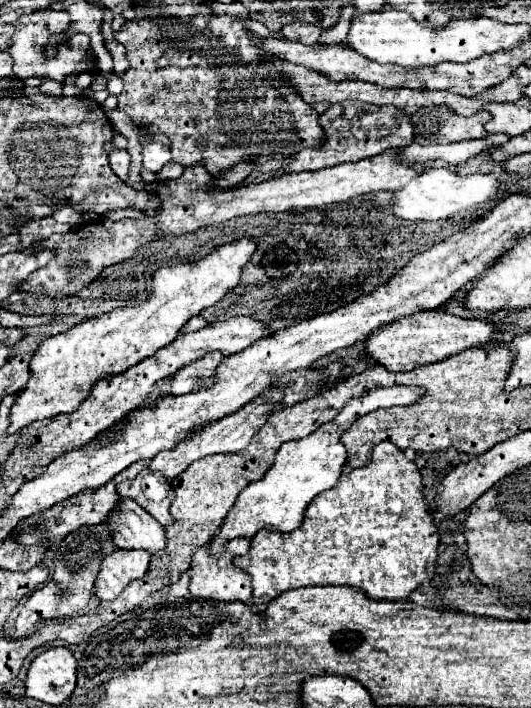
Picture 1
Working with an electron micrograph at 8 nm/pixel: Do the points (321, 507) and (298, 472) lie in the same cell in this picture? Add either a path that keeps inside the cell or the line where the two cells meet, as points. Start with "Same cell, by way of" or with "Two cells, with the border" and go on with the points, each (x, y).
Two cells, with the border (290, 532), (302, 527), (305, 511), (309, 503), (312, 503), (313, 499), (317, 498), (317, 495), (332, 489), (339, 482), (342, 470), (344, 469)

